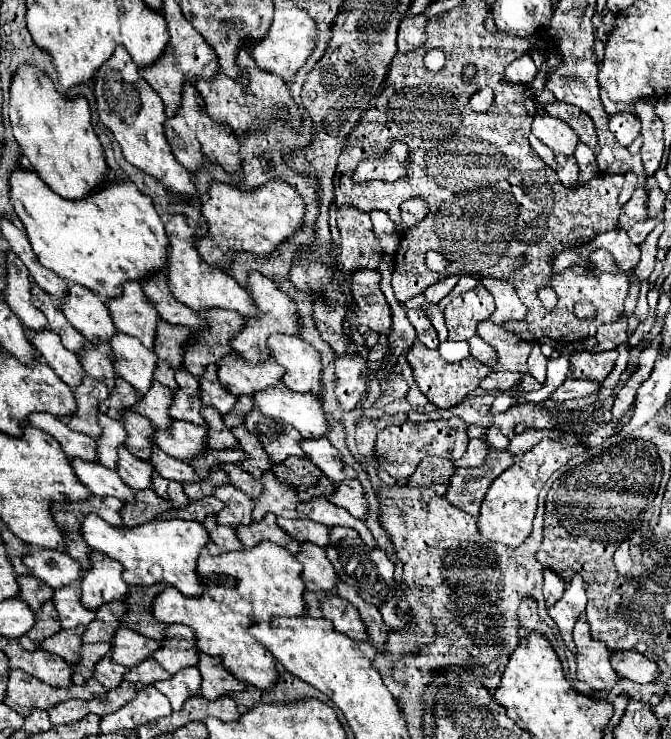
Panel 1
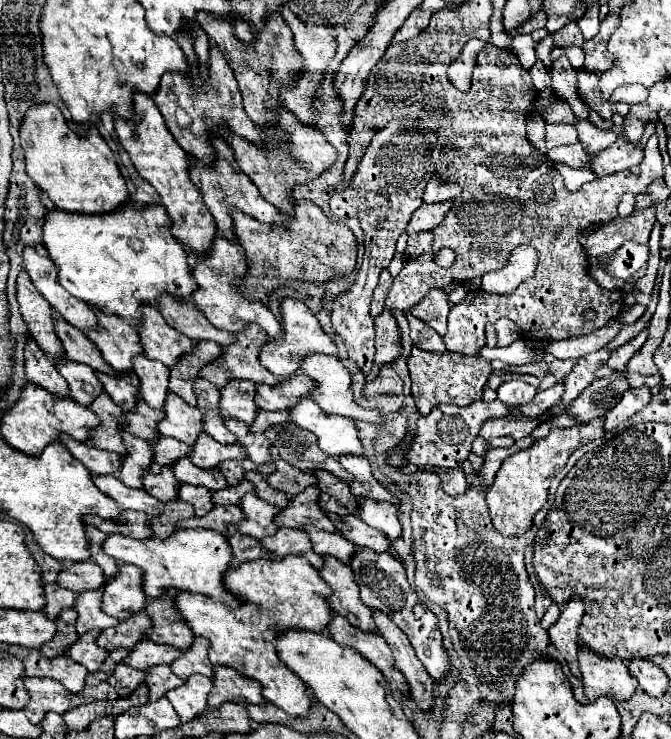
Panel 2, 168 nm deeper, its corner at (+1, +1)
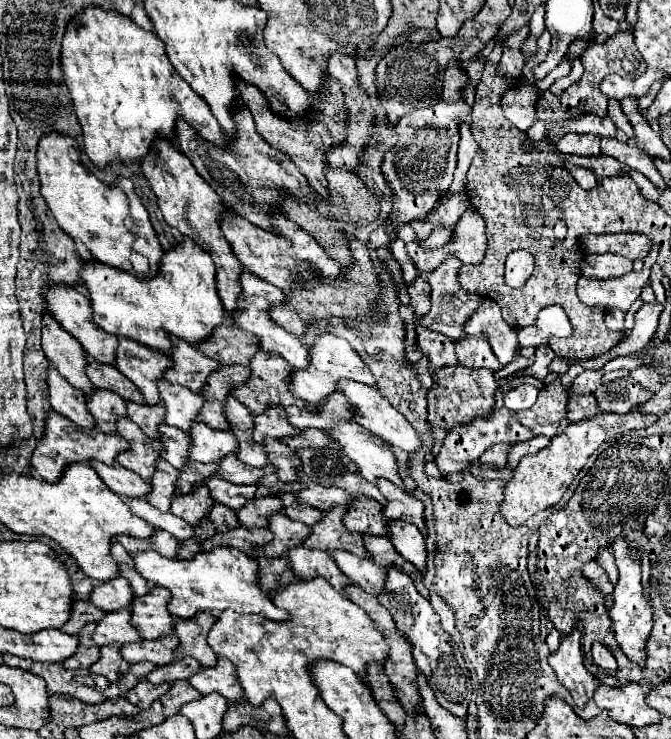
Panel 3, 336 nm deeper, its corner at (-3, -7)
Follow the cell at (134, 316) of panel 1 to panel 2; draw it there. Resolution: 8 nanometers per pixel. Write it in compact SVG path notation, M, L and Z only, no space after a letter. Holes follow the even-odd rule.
M144 306L142 310L144 312L142 312L142 322L138 324L138 332L142 338L144 354L148 358L158 360L164 366L172 368L180 362L180 356L196 348L196 342L192 342L190 338L186 338L184 334L176 332L166 324L158 308Z

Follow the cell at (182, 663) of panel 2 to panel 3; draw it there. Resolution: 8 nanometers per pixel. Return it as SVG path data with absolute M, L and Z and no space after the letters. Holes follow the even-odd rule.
M218 656L216 666L210 666L210 668L202 666L194 676L188 678L188 682L200 694L218 692L230 702L240 702L242 700L242 690L240 690L240 684L236 684L232 664L222 656Z

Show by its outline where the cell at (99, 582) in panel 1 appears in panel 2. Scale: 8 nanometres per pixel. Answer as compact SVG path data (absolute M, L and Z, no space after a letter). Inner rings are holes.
M122 564L120 572L114 580L108 580L102 588L102 610L108 616L118 620L128 620L132 614L142 612L148 602L144 590L140 588L144 580L144 572L132 564Z

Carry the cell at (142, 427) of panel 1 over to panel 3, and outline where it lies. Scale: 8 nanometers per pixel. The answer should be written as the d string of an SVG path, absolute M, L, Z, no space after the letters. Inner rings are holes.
M188 460L184 464L184 468L180 470L180 476L176 480L176 490L178 492L190 492L194 484L200 484L208 476L214 476L216 468L218 468L218 464L200 464L200 462Z

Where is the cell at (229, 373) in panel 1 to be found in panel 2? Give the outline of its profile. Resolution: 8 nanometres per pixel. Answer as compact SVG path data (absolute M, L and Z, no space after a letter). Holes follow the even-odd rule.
M302 372L282 380L278 386L256 384L256 404L262 410L288 410L300 396L310 396L314 388L316 382Z

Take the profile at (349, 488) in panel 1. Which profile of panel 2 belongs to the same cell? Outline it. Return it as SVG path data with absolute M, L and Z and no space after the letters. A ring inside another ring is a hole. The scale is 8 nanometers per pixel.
M364 500L358 508L358 516L372 528L382 530L390 540L398 540L402 536L402 526L398 520L398 508L388 502Z

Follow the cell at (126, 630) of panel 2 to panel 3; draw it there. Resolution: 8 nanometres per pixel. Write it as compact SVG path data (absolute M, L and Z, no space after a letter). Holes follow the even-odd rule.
M168 634L168 636L160 636L156 640L140 640L136 644L124 644L120 648L120 654L130 664L148 660L148 662L154 662L156 666L162 666L162 664L168 664L174 660L176 644L178 644L176 634Z

